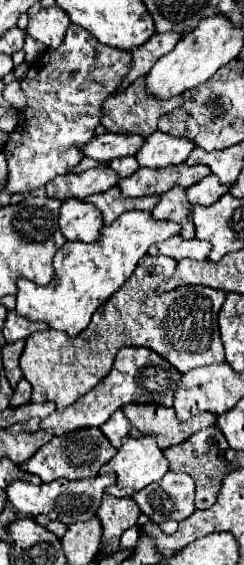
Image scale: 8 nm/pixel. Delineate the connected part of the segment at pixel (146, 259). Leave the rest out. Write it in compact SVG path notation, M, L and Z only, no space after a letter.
M144 255L142 261L136 265L132 277L124 283L122 289L116 291L116 295L112 295L112 299L108 299L102 307L98 307L98 311L96 311L94 317L92 317L92 323L90 323L80 335L76 335L76 337L68 337L66 333L56 331L56 329L46 329L46 331L36 331L36 333L32 333L32 335L26 339L26 347L24 347L22 357L20 357L20 369L22 369L22 373L24 373L24 379L28 379L28 383L32 385L32 395L30 395L30 399L32 399L34 403L54 401L54 403L58 405L58 409L64 409L64 407L72 405L76 399L80 399L82 395L86 395L92 387L98 385L98 381L102 381L102 379L108 375L108 371L112 369L112 363L114 363L116 353L118 353L122 347L130 347L130 345L136 345L136 347L148 347L148 349L160 353L160 355L162 355L166 361L170 361L180 373L186 373L186 371L196 369L196 367L202 367L202 365L224 363L224 347L222 347L222 341L220 341L220 335L218 335L218 311L222 309L222 305L224 305L224 301L226 301L226 293L224 293L224 291L218 291L218 289L210 289L210 287L198 287L198 297L196 297L196 291L192 291L190 287L178 287L178 289L174 289L174 291L168 291L168 293L158 295L158 293L156 293L156 287L158 287L160 283L164 283L166 279L170 279L172 275L174 275L174 259L170 259L170 257L162 257L162 255L154 255L154 257L152 257L152 255Z

